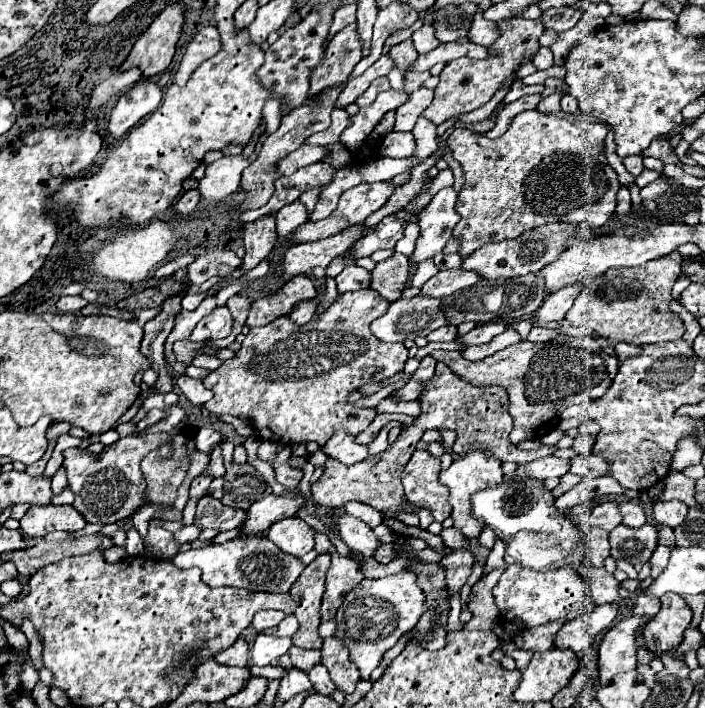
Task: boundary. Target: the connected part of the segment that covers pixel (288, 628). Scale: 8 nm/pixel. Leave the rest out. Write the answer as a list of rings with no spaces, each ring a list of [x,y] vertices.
[[[285,616],[279,622],[279,626],[271,628],[269,634],[273,634],[273,636],[293,636],[295,632],[297,632],[297,618],[295,616]]]

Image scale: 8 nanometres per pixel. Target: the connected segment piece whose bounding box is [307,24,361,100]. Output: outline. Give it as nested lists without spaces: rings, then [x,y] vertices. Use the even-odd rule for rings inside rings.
[[[355,24],[345,26],[327,46],[321,62],[313,68],[309,76],[307,100],[315,100],[321,92],[331,86],[341,86],[347,82],[355,64],[361,60],[359,36]]]

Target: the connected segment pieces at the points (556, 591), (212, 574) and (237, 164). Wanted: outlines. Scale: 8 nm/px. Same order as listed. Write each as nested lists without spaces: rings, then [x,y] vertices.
[[[507,566],[493,588],[493,598],[499,608],[499,618],[505,622],[517,622],[523,628],[537,628],[547,622],[569,622],[587,612],[585,606],[591,602],[591,592],[585,580],[579,580],[579,575],[570,566],[557,570],[549,568],[547,572]]]
[[[239,536],[225,544],[211,544],[199,550],[179,552],[173,558],[173,564],[179,568],[201,568],[203,582],[209,586],[235,586],[249,592],[289,592],[293,582],[301,576],[305,564],[291,554],[281,552],[267,536]]]
[[[223,156],[221,160],[209,164],[205,178],[199,180],[201,198],[215,206],[223,198],[237,192],[241,172],[247,168],[247,164],[251,164],[251,160],[243,156]]]

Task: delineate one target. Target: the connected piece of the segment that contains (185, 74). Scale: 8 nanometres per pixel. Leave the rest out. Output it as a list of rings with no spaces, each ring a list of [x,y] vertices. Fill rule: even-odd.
[[[203,26],[193,40],[187,44],[185,56],[179,64],[179,70],[173,78],[173,82],[177,86],[183,86],[189,76],[195,72],[197,66],[201,66],[205,60],[209,60],[211,56],[215,56],[215,52],[219,52],[219,34],[215,26]]]

